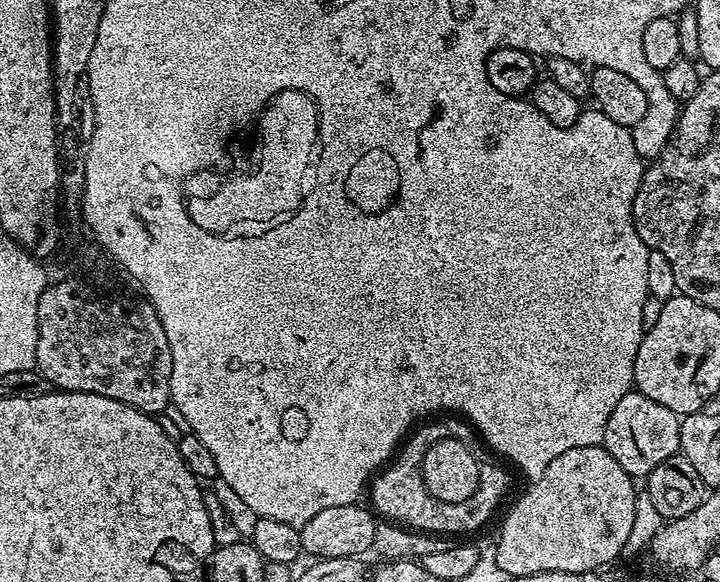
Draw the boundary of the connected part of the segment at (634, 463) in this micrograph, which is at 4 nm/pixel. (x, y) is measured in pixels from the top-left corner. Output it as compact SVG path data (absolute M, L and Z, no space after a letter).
M633 390L624 395L618 406L614 406L614 414L610 414L610 422L606 422L602 447L608 451L610 458L614 458L614 462L618 462L618 466L622 466L622 470L626 470L633 478L644 478L659 463L680 452L680 422L681 417L676 416L674 410L666 410L666 406L646 398L646 394Z

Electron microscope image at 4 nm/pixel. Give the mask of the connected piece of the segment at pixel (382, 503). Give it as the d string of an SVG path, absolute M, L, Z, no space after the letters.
M400 448L393 455L392 459L375 473L374 479L370 484L370 492L372 488L372 501L370 501L370 504L377 517L393 524L399 524L401 528L410 528L417 532L427 532L429 534L439 534L444 538L460 538L463 537L460 536L463 532L478 531L499 510L500 503L503 502L504 495L508 492L507 470L509 471L509 469L507 467L504 468L499 468L496 464L487 464L487 462L481 463L478 490L474 490L474 494L470 498L466 498L466 502L442 502L428 492L428 487L424 484L424 475L416 468L412 468L412 464L408 464L408 452Z

